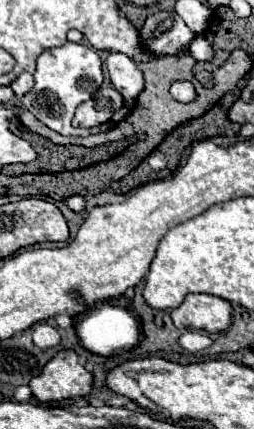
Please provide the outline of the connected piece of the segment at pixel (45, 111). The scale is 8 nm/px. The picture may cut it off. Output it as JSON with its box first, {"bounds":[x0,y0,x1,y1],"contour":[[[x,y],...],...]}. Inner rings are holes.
{"bounds":[23,43,106,137],"contour":[[[65,43],[63,47],[55,47],[51,51],[45,51],[37,59],[37,71],[35,71],[35,85],[29,93],[25,93],[23,107],[31,111],[43,125],[65,136],[86,137],[106,131],[106,123],[101,126],[88,128],[71,127],[73,113],[79,103],[85,99],[91,99],[95,91],[103,85],[103,69],[101,69],[101,57],[93,47],[81,45],[81,43]]]}

